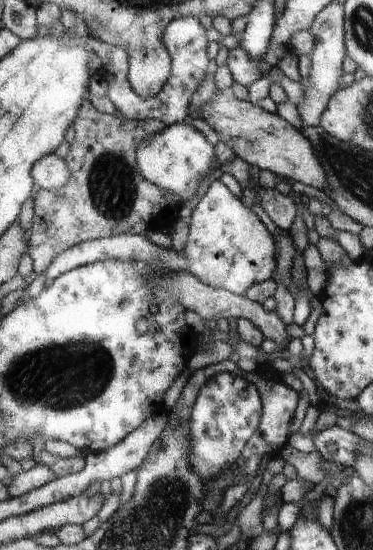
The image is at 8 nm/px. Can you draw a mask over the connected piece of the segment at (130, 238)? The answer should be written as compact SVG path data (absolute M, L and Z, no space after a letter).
M214 181L207 188L205 196L199 200L187 221L189 234L181 252L160 247L143 235L121 233L112 237L83 241L59 253L51 266L46 268L46 278L55 280L60 274L74 268L119 258L141 260L145 264L159 264L169 271L189 272L207 286L245 296L245 292L253 284L265 282L273 276L277 266L277 248L273 236L251 212L251 208L243 200L235 197L221 181Z

